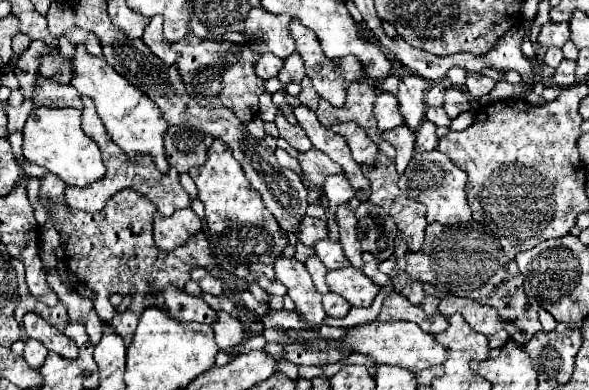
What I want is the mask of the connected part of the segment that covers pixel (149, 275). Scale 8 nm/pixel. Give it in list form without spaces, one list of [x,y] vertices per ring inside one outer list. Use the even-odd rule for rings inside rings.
[[[127,189],[115,193],[101,211],[97,213],[73,211],[69,221],[57,225],[61,241],[67,239],[65,263],[73,263],[79,281],[93,291],[95,311],[101,317],[101,321],[109,323],[117,315],[115,307],[109,303],[109,297],[113,293],[121,295],[155,293],[157,303],[153,305],[165,309],[161,291],[167,283],[175,283],[179,289],[183,289],[195,267],[205,267],[207,271],[213,271],[217,277],[221,277],[221,271],[219,269],[215,271],[213,267],[213,257],[209,253],[209,239],[203,231],[191,237],[189,249],[187,247],[179,247],[173,251],[159,249],[153,241],[151,231],[155,213],[157,207],[145,195]]]

